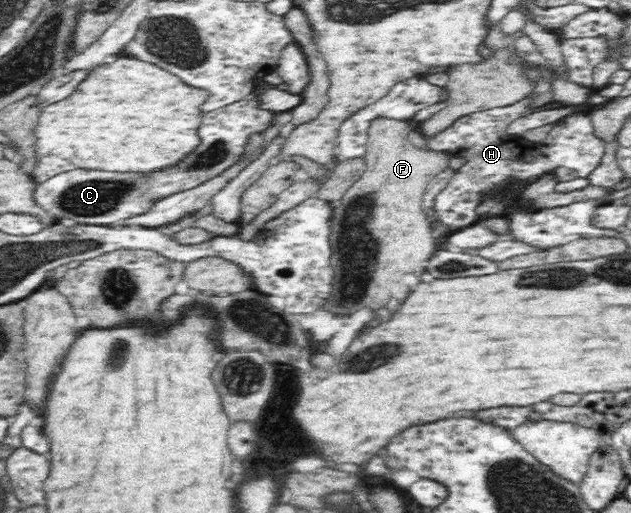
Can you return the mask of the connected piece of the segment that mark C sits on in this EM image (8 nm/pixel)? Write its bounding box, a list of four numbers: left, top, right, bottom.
[34,97,274,227]

